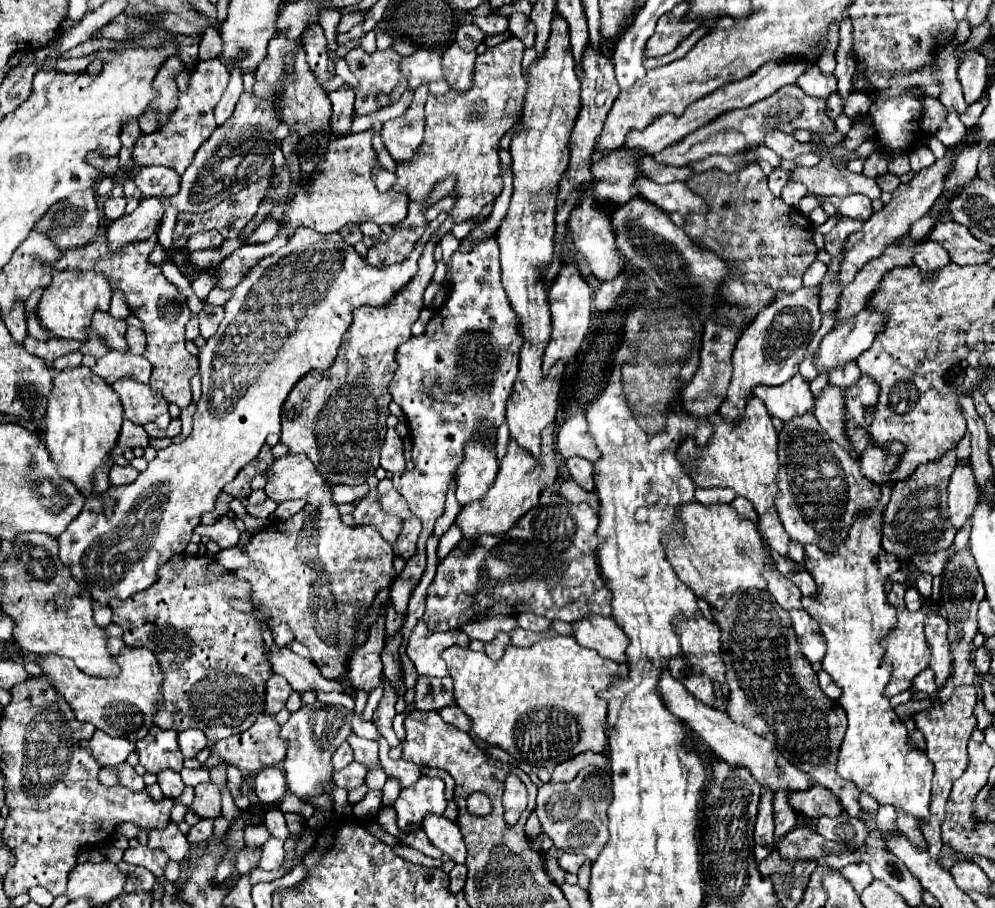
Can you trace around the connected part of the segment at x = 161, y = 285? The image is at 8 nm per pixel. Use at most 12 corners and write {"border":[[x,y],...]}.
{"border":[[103,235],[55,269],[101,273],[147,333],[149,387],[181,409],[199,361],[185,349],[185,295],[147,241],[107,253]]}

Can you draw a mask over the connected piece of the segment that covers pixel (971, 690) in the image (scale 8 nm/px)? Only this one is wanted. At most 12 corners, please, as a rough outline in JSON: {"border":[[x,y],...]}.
{"border":[[957,687],[913,715],[935,765],[931,819],[921,827],[939,859],[951,785],[967,769],[975,687]]}

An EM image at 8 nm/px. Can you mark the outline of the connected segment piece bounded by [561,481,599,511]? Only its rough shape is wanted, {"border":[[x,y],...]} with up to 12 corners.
{"border":[[573,481],[561,487],[561,497],[571,503],[589,503],[599,511],[597,493],[587,493]]}

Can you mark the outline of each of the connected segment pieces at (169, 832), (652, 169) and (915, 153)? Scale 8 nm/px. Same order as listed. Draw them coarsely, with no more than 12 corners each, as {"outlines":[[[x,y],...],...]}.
{"outlines":[[[171,823],[149,833],[147,847],[161,849],[173,861],[189,851],[187,837]],[[651,157],[641,161],[645,177],[657,183],[687,181],[691,167],[661,165]],[[915,147],[909,153],[911,169],[921,169],[935,163],[929,147]]]}

